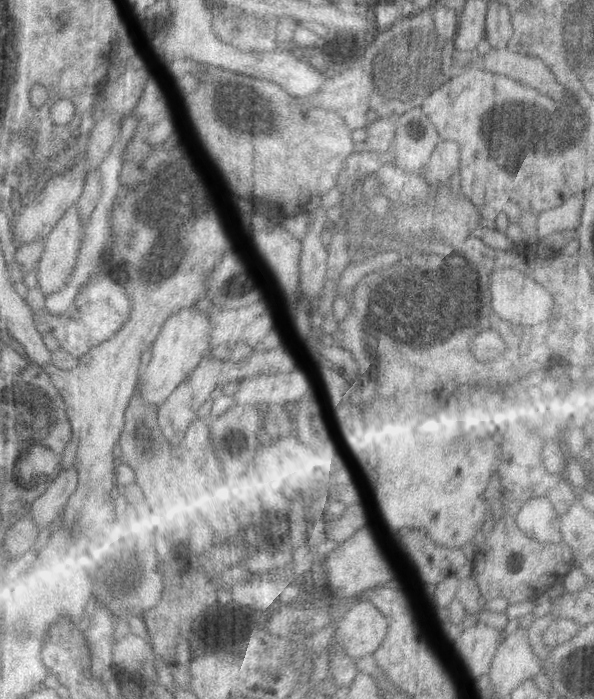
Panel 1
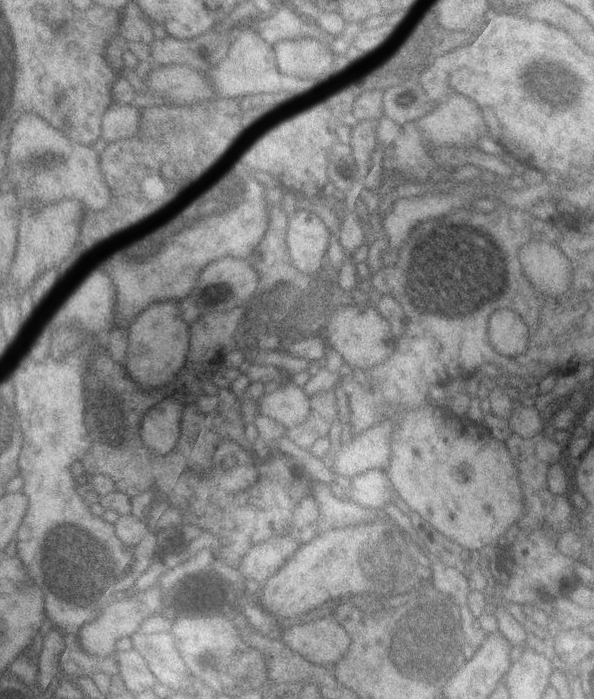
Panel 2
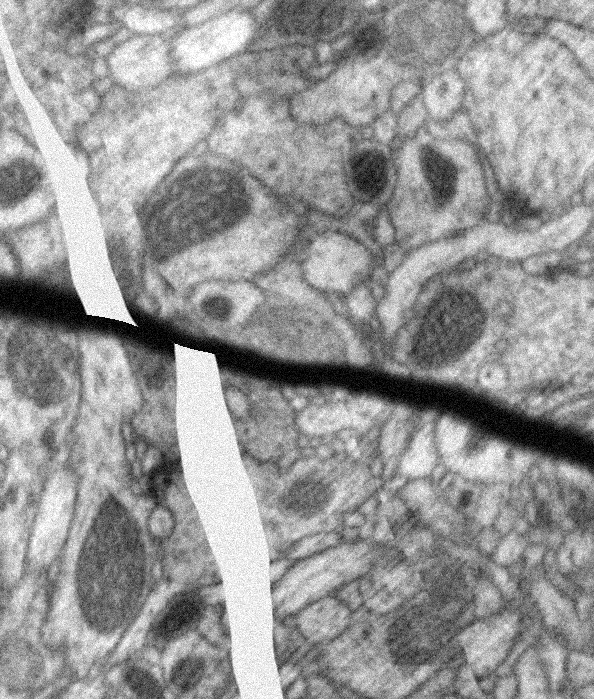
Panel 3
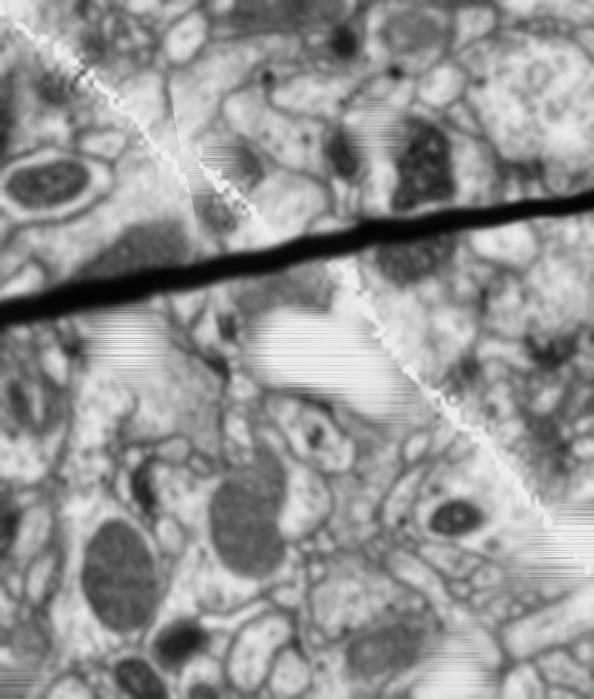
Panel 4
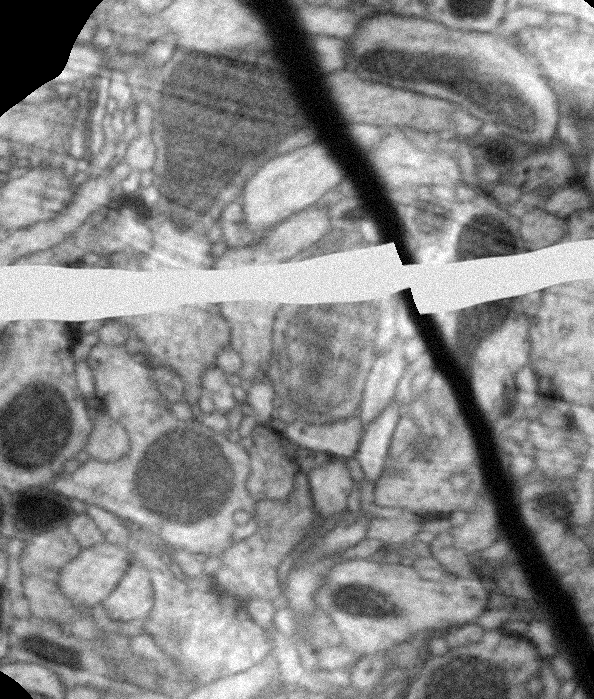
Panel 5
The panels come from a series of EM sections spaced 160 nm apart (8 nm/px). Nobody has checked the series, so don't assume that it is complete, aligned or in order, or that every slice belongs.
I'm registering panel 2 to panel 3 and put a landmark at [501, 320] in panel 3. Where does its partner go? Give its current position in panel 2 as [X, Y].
[519, 278]

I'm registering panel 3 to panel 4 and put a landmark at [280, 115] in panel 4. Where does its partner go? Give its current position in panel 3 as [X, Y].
[288, 139]

